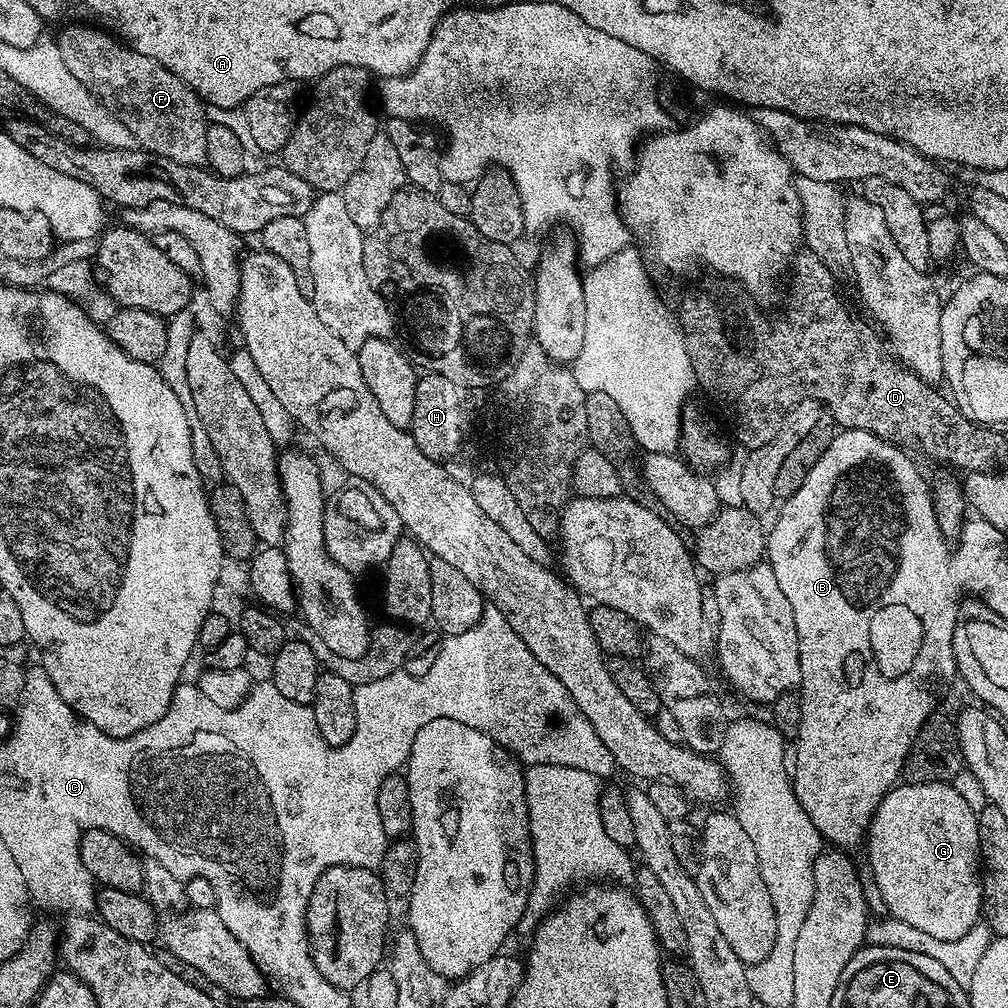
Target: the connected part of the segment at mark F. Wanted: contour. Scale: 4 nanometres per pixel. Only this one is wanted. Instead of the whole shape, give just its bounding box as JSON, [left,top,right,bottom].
[58,22,207,165]

